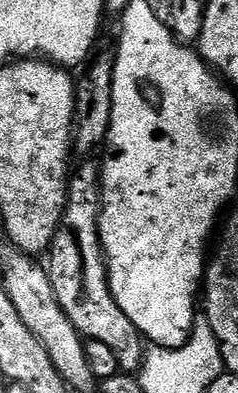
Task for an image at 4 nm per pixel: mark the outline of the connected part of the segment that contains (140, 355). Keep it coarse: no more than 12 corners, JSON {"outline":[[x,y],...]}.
{"outline":[[101,164],[70,177],[47,251],[81,337],[136,375],[147,342],[115,304],[99,232]]}

